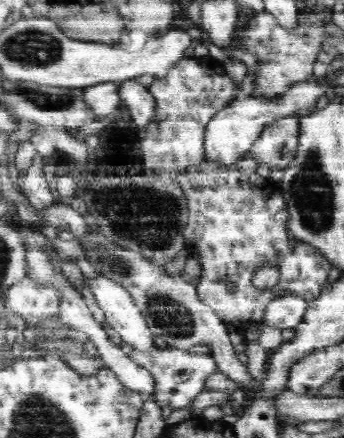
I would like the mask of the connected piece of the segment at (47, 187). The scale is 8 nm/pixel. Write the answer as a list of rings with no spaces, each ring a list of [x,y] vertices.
[[[36,154],[33,168],[29,167],[25,171],[21,171],[16,185],[20,192],[29,200],[31,206],[39,211],[56,204],[53,197],[53,184],[45,178],[44,167],[44,161]]]

